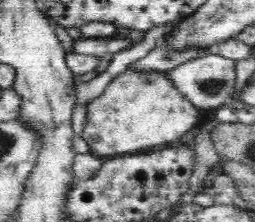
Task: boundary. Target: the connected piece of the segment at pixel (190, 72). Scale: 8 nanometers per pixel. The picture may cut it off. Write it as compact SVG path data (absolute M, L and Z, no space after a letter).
M213 51L178 65L166 72L166 77L170 79L174 88L182 93L182 97L192 104L192 107L218 110L231 102L231 94L236 84L236 61L224 58Z

